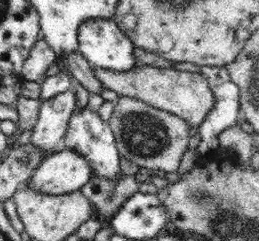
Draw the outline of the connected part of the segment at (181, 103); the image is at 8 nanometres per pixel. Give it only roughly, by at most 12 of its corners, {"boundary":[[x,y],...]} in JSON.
{"boundary":[[173,67],[93,73],[119,97],[185,119],[193,131],[215,107],[201,73]]}

